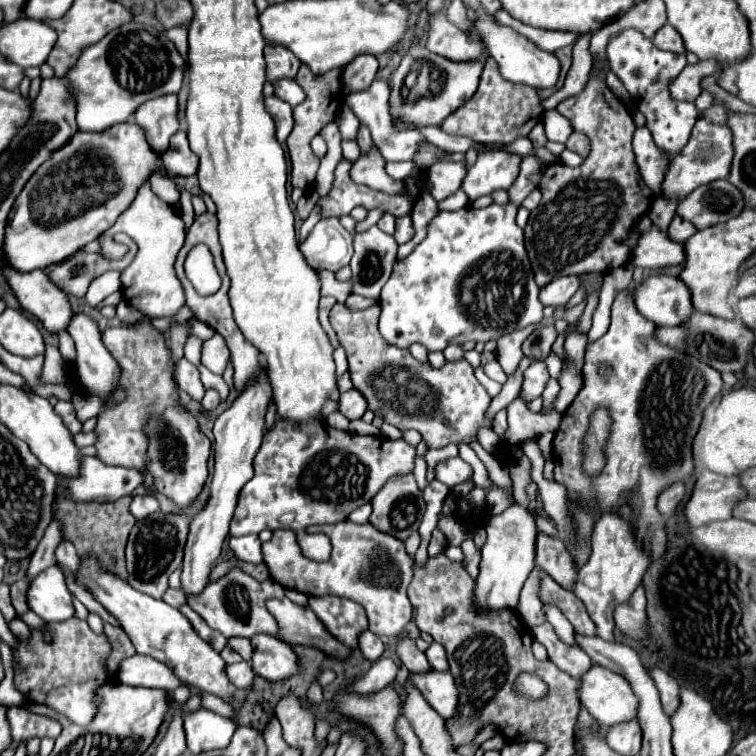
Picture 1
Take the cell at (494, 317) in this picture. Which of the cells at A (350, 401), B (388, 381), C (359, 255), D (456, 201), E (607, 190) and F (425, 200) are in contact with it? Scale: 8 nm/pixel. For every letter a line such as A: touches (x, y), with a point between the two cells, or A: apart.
A: apart
B: touches (381, 333)
C: touches (387, 280)
D: touches (454, 209)
E: touches (529, 260)
F: touches (423, 239)

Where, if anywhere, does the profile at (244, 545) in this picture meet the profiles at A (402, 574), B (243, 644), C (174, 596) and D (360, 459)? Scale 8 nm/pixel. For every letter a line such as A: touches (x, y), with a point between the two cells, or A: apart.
A: touches (261, 552)
B: apart
C: apart
D: touches (243, 535)

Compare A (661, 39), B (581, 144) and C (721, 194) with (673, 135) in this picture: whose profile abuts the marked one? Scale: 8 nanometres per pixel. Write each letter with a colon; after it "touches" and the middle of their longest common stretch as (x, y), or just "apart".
A: touches (665, 50)
B: apart
C: apart

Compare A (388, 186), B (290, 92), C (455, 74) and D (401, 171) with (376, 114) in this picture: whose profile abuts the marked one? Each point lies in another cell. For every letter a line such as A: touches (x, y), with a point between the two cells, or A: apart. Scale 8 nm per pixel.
A: touches (380, 151)
B: apart
C: touches (389, 99)
D: touches (398, 161)

